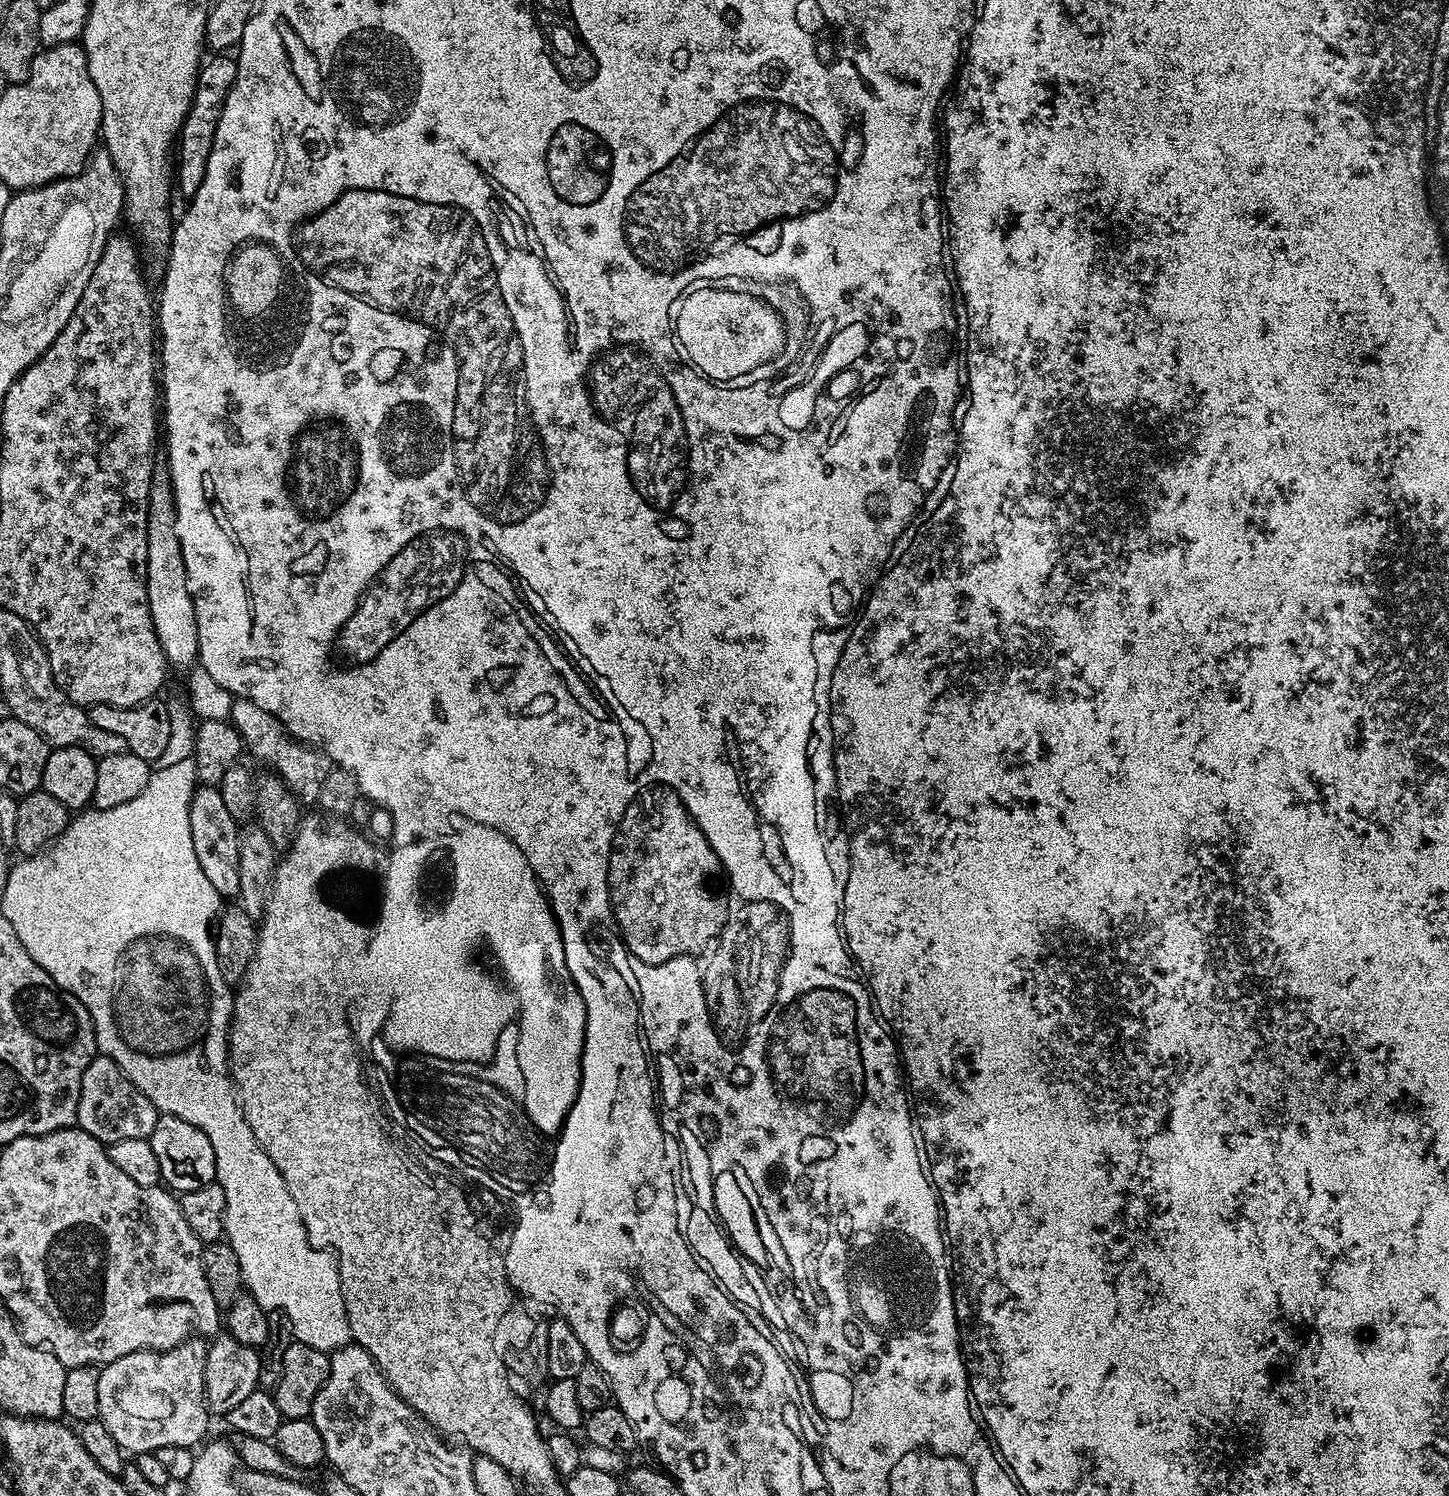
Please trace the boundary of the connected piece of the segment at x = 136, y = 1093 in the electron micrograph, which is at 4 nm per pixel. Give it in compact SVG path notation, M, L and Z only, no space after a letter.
M93 1056L86 1074L82 1074L82 1090L78 1098L76 1124L83 1132L98 1138L105 1146L126 1142L126 1138L148 1139L156 1125L157 1110L154 1102L126 1078L126 1074L108 1056Z

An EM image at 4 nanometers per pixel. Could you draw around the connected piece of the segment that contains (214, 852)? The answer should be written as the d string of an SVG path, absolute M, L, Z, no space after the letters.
M200 786L192 795L190 802L190 834L194 838L194 854L198 858L198 866L210 878L210 886L218 890L222 898L239 897L240 883L238 882L238 850L240 849L240 833L238 822L226 810L226 802L222 802L219 787Z

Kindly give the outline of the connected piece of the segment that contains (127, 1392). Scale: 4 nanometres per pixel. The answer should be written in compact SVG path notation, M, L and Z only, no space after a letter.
M189 1338L177 1348L165 1352L141 1350L100 1368L98 1418L125 1453L156 1453L162 1446L195 1449L209 1435L207 1353L208 1344L203 1339Z

